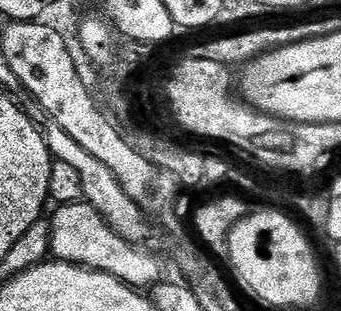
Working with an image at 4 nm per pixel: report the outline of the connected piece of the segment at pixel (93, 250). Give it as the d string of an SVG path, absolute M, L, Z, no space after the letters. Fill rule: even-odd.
M65 203L54 208L55 216L49 219L51 229L51 255L60 263L76 263L90 271L109 273L128 287L151 289L164 282L163 267L142 246L117 237L93 205ZM146 287L146 288L143 288Z

